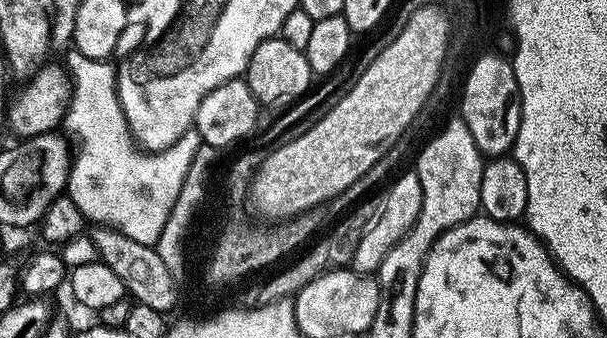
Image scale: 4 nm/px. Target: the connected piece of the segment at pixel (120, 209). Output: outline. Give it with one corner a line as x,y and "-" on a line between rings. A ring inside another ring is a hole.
76,51
70,53
67,72
71,78
71,92
63,129
75,142
75,152
69,167
67,196
90,222
112,226
128,239
156,246
171,215
171,207
175,207
175,199
179,199
183,179
187,179
187,171
201,149
202,139
196,128
192,128
175,139
171,147
157,153
142,151
129,132
117,98
114,62
91,59

